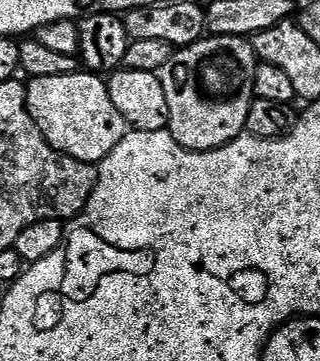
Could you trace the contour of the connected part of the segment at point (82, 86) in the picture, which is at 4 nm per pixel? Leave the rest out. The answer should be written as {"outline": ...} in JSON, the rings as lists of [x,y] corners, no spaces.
{"outline":[[[80,69],[61,77],[37,77],[27,83],[27,108],[45,141],[77,161],[97,165],[127,136],[125,117],[117,113],[102,74]]]}

